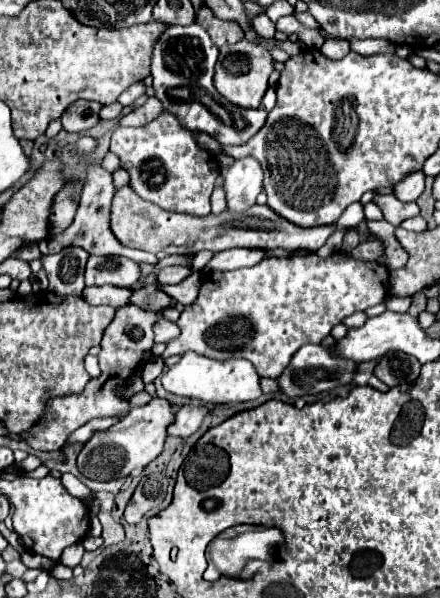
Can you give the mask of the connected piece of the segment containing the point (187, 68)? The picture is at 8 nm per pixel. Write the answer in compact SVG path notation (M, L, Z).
M197 22L189 26L169 26L153 50L153 88L165 112L177 114L179 122L183 122L187 130L205 132L223 146L239 146L259 132L259 128L265 124L267 112L261 108L249 110L235 106L215 90L213 74L217 56L217 46L211 42L207 30L203 30L203 26Z

